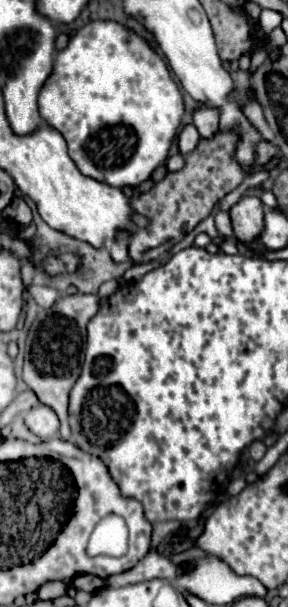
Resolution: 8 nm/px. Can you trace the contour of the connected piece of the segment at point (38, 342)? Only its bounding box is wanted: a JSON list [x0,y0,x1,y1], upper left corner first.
[24,294,98,440]

